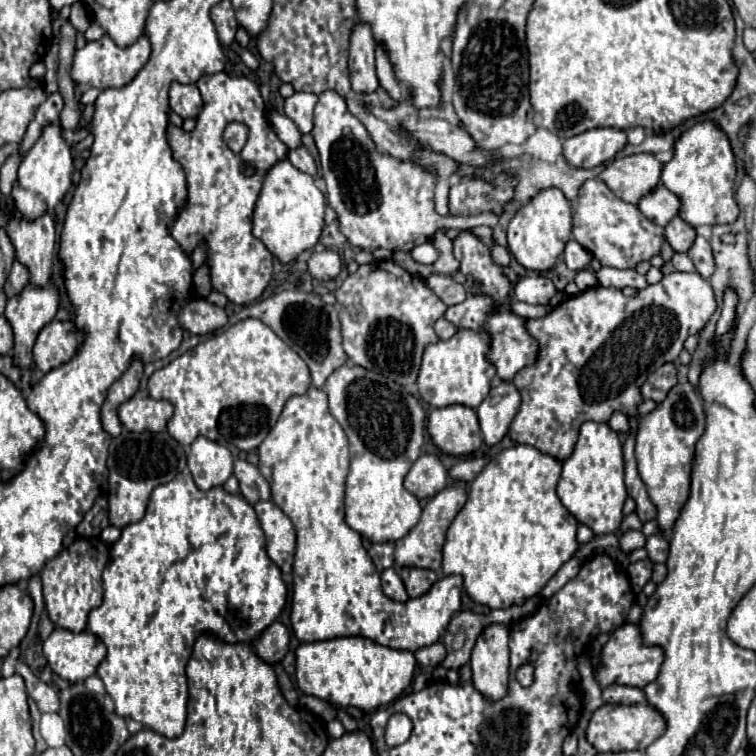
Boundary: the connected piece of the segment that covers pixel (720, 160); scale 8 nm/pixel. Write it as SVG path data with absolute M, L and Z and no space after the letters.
M705 120L683 132L675 142L675 156L663 166L661 182L681 200L679 216L697 228L703 224L733 224L737 220L739 206L733 194L735 176L737 166L727 134L713 120Z

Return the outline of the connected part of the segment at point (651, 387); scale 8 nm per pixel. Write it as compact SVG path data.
M663 364L657 368L649 378L647 384L643 384L643 396L651 398L655 402L663 402L669 394L669 390L679 382L677 378L677 366L675 364Z

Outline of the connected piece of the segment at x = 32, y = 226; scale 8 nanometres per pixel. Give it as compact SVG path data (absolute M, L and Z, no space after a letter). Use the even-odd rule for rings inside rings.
M45 214L35 220L15 218L7 224L19 262L27 264L33 284L49 284L55 258L55 218Z

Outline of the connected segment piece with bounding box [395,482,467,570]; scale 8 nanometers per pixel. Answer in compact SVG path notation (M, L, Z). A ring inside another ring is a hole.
M463 482L449 484L443 492L439 492L427 502L417 526L405 538L395 542L395 566L397 568L429 568L429 570L441 568L443 540L445 540L447 528L451 526L451 520L455 520L455 516L459 514L459 508L463 508L465 490L467 486Z

